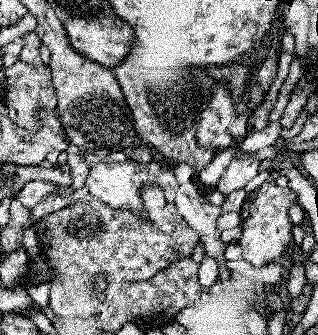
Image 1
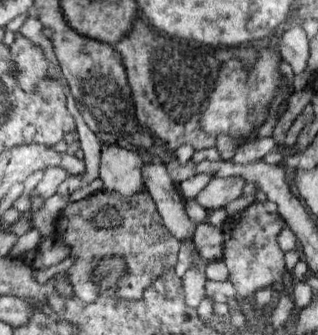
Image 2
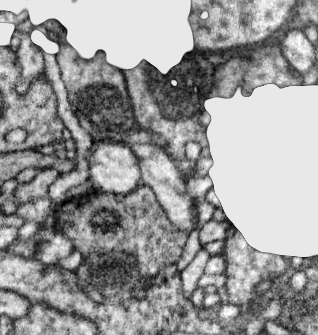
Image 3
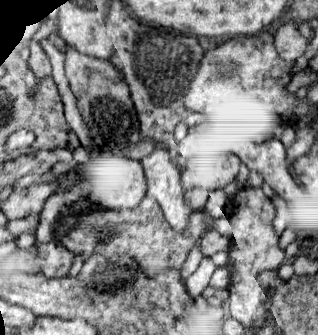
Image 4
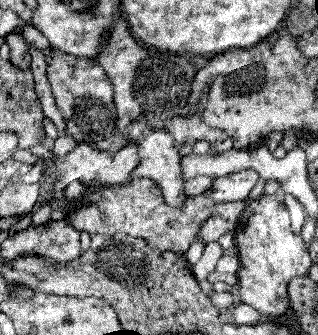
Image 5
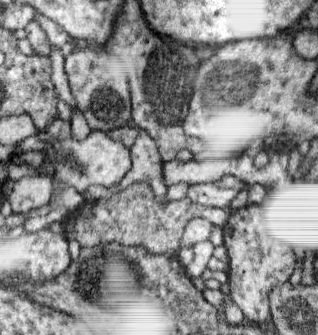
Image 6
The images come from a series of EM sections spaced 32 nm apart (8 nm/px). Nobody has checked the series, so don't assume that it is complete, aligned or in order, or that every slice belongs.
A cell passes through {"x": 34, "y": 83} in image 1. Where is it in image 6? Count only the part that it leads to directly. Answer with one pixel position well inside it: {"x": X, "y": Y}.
{"x": 37, "y": 37}

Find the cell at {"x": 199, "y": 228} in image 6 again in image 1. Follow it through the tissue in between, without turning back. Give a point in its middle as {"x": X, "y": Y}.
{"x": 225, "y": 221}

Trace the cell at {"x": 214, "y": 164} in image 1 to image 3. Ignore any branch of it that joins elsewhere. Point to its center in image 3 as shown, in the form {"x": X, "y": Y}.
{"x": 197, "y": 188}

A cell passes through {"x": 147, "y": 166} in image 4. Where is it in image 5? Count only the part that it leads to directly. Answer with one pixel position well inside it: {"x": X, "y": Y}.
{"x": 159, "y": 160}

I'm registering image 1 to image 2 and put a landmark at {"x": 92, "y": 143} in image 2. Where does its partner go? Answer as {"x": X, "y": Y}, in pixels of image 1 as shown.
{"x": 80, "y": 159}

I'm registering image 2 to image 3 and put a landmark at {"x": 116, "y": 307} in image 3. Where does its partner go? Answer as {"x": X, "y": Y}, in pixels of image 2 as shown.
{"x": 104, "y": 304}

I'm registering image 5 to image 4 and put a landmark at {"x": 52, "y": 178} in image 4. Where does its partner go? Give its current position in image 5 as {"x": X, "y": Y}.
{"x": 38, "y": 175}

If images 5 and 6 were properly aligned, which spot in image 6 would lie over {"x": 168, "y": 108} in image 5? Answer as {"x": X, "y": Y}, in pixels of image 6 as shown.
{"x": 177, "y": 103}

